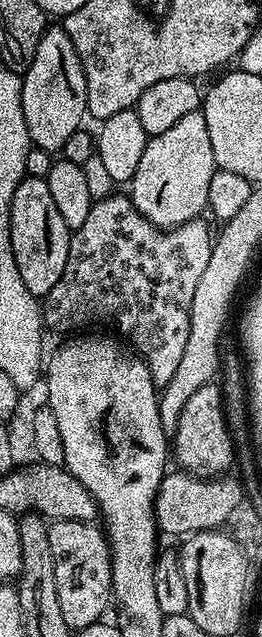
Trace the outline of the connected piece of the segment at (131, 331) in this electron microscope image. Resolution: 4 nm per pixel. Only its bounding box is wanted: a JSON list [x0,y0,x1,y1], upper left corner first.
[42,194,213,385]

